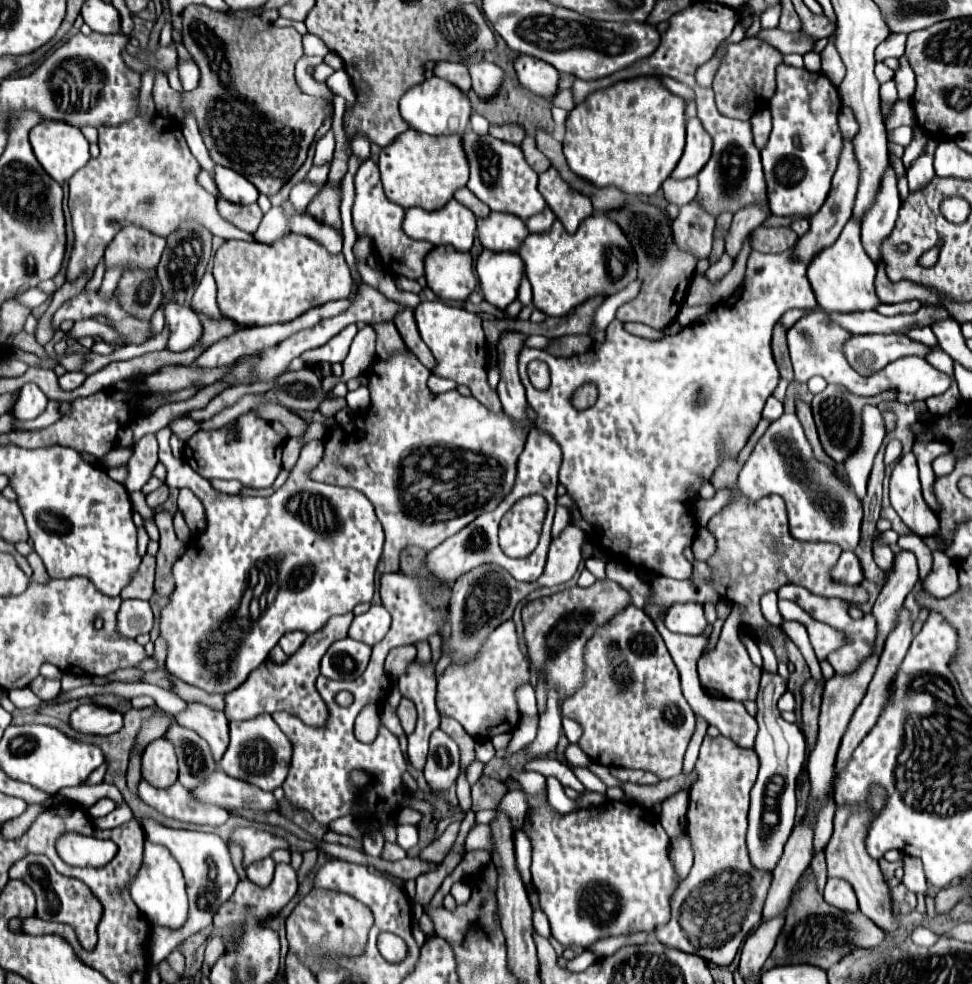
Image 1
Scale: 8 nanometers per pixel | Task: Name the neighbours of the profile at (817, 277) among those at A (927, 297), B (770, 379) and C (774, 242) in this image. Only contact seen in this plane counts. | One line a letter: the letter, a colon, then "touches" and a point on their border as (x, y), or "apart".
A: touches (874, 285)
B: touches (810, 285)
C: apart

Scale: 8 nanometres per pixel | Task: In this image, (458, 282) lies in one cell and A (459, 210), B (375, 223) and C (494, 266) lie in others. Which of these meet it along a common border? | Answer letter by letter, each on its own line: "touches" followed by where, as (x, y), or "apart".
A: touches (451, 247)
B: touches (423, 259)
C: touches (475, 274)

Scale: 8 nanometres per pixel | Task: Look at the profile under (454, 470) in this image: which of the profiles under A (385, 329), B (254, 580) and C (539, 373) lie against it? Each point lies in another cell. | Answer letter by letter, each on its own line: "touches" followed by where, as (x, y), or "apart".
A: touches (391, 352)
B: touches (360, 492)
C: apart

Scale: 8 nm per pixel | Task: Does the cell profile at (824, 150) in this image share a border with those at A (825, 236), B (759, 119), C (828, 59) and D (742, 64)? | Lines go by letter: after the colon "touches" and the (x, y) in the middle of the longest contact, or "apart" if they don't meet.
A: touches (831, 181)
B: touches (771, 127)
C: touches (828, 79)
D: touches (775, 83)

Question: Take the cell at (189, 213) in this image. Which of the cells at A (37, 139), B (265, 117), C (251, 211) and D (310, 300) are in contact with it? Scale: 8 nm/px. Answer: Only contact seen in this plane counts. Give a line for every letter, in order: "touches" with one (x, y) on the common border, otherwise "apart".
A: touches (78, 170)
B: touches (167, 116)
C: touches (230, 222)
D: touches (237, 239)

